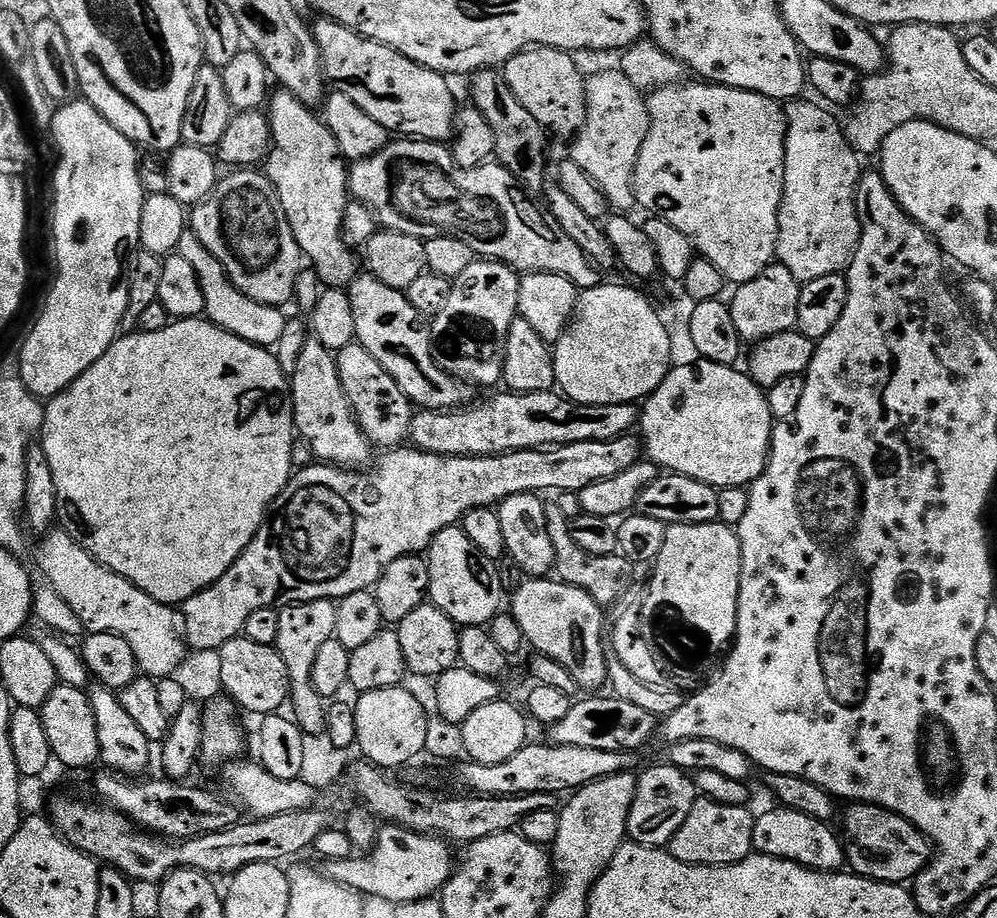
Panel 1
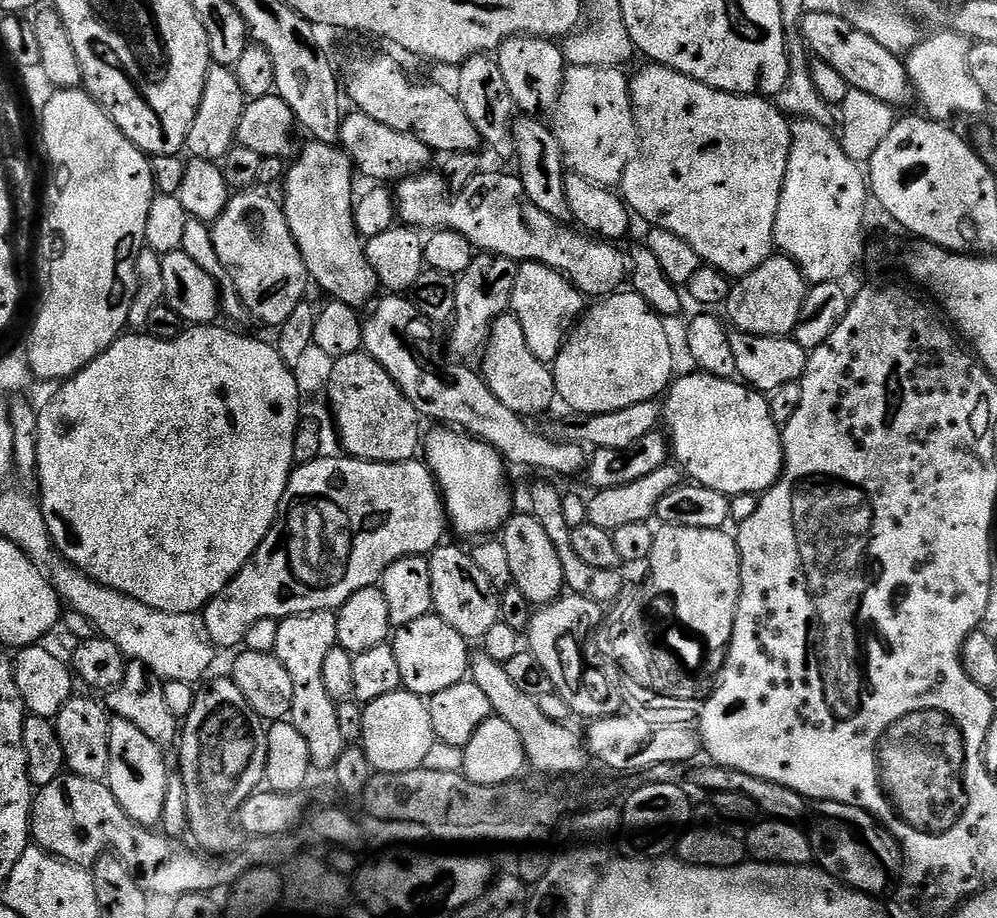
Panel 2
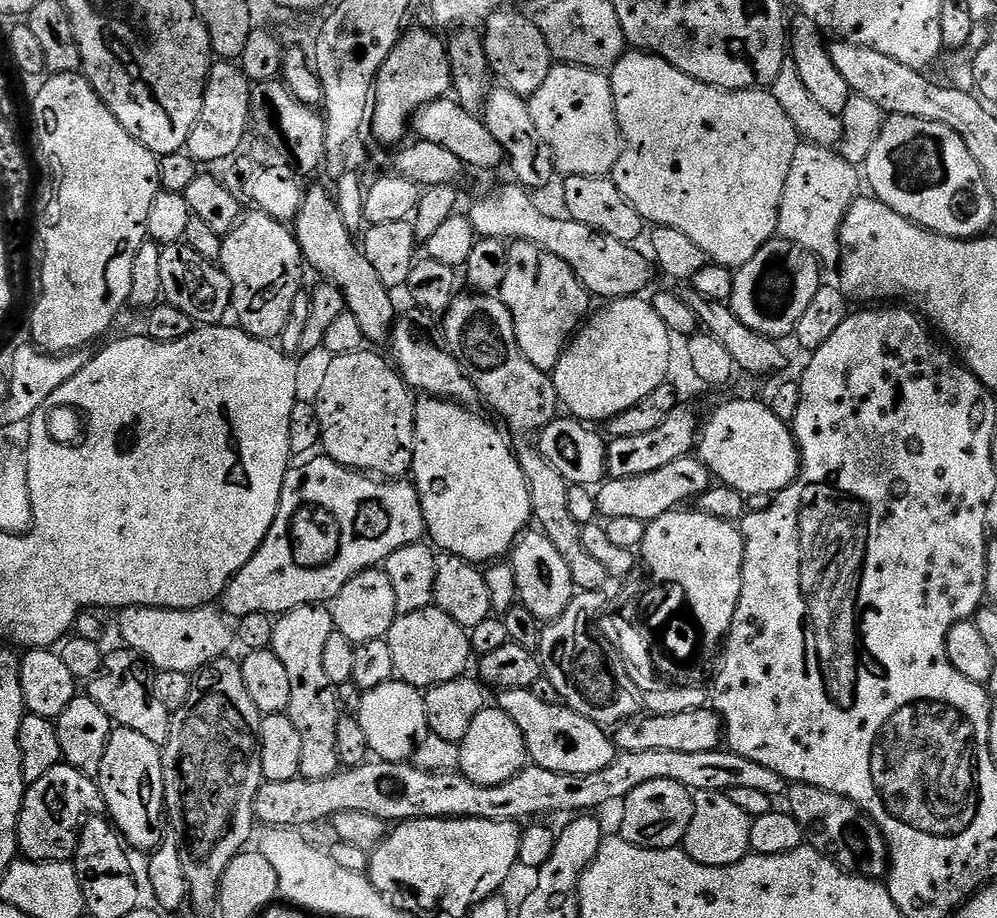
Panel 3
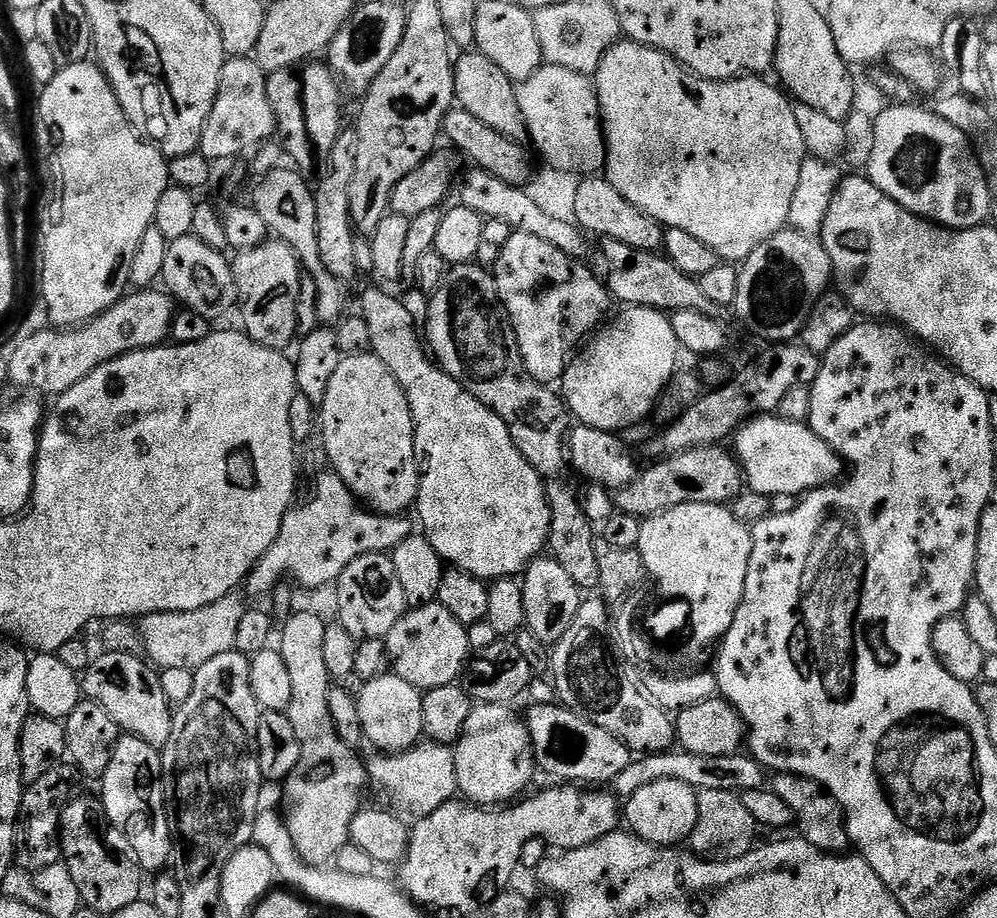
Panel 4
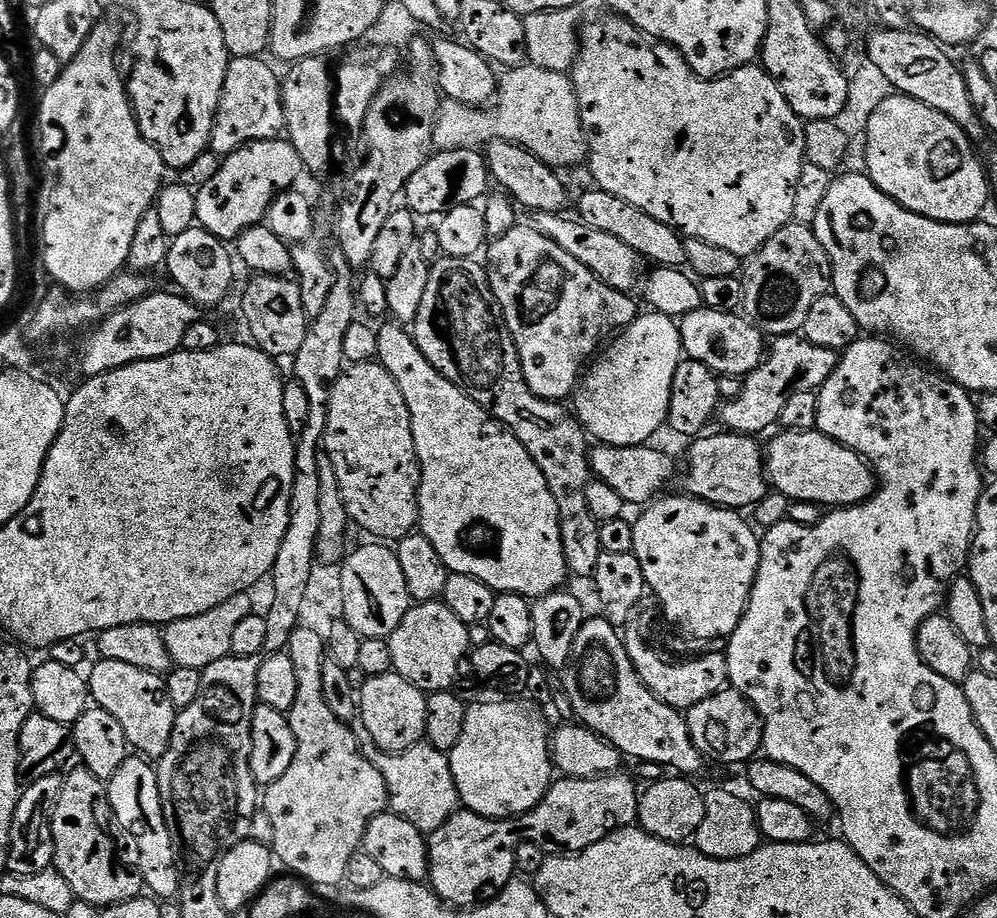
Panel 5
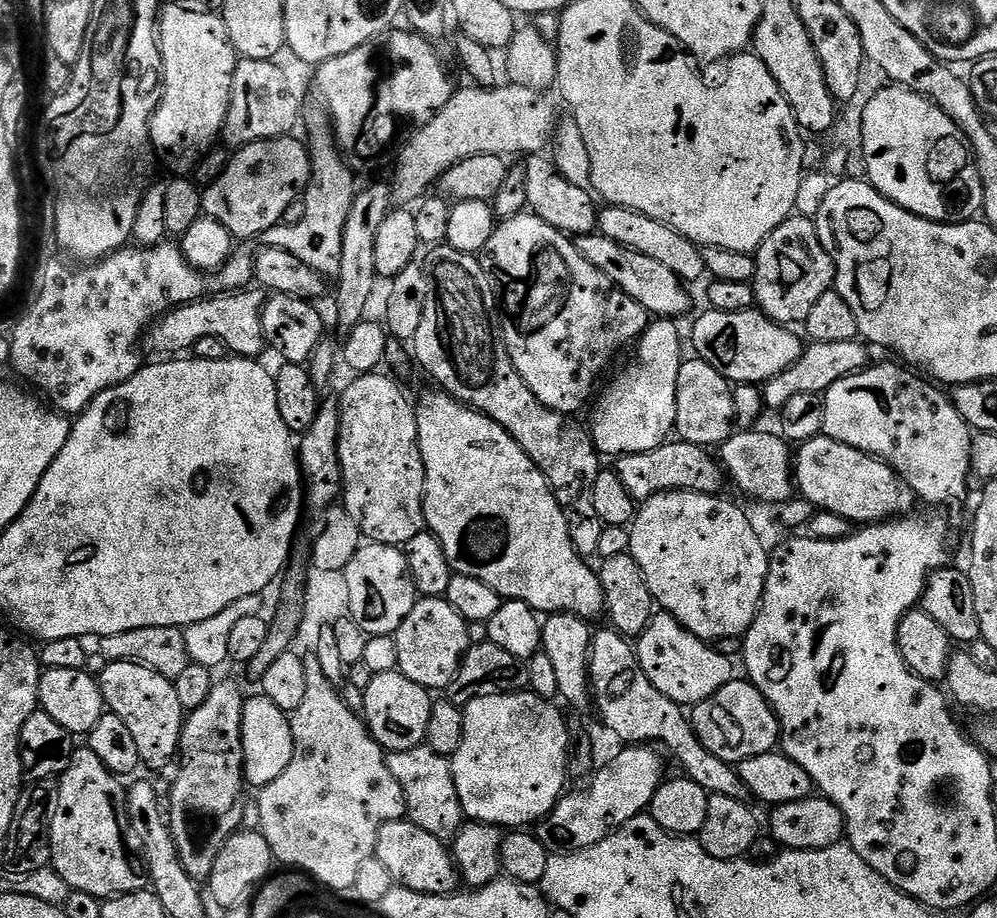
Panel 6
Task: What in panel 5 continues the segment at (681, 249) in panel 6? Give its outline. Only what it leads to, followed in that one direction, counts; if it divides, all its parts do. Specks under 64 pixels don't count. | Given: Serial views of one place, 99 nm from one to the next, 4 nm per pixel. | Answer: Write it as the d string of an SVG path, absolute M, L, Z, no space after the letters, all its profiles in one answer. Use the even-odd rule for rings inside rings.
M584 190L579 193L579 219L586 222L586 226L594 226L594 230L603 230L613 238L626 242L645 261L653 260L653 265L661 268L680 268L686 261L685 237L675 228L658 222L658 218L650 218L638 206L630 206L630 202L622 202L622 198L614 198L614 194L599 190Z

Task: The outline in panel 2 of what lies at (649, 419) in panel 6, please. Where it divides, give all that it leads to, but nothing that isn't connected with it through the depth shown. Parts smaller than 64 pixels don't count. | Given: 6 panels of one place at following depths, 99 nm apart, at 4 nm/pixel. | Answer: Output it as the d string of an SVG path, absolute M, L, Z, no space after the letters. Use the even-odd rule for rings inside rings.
M631 290L617 291L593 304L596 305L591 305L569 332L554 362L552 377L556 379L557 397L581 416L656 400L674 379L672 344L664 329L665 321Z

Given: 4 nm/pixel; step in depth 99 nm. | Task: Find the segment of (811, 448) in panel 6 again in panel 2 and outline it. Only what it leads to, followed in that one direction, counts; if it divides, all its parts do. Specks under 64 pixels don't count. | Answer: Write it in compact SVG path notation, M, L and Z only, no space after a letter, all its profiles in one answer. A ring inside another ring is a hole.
M692 370L689 376L677 375L662 400L662 424L670 441L671 455L683 475L730 498L743 492L763 494L784 473L782 428L770 414L768 396L739 379L718 378L699 370Z

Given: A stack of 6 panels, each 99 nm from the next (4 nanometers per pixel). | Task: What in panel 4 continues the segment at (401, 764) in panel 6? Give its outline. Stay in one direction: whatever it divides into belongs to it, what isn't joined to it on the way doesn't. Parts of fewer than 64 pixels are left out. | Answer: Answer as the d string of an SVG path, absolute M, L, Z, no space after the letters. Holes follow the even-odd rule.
M426 740L410 751L387 754L366 742L361 745L360 756L369 779L386 789L402 809L414 813L415 817L429 816L457 797L456 755L449 745Z

